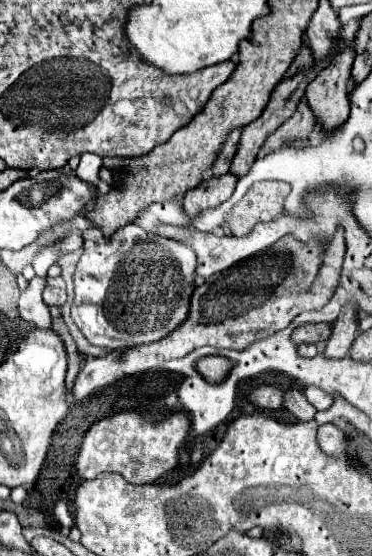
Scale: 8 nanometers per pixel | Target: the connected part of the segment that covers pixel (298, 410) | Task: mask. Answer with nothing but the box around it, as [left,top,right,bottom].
[285,389,315,421]

